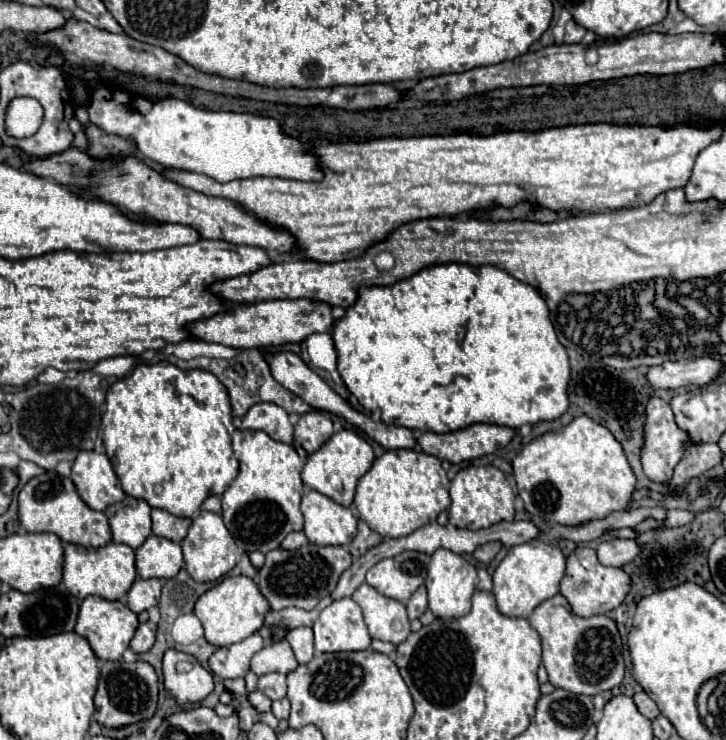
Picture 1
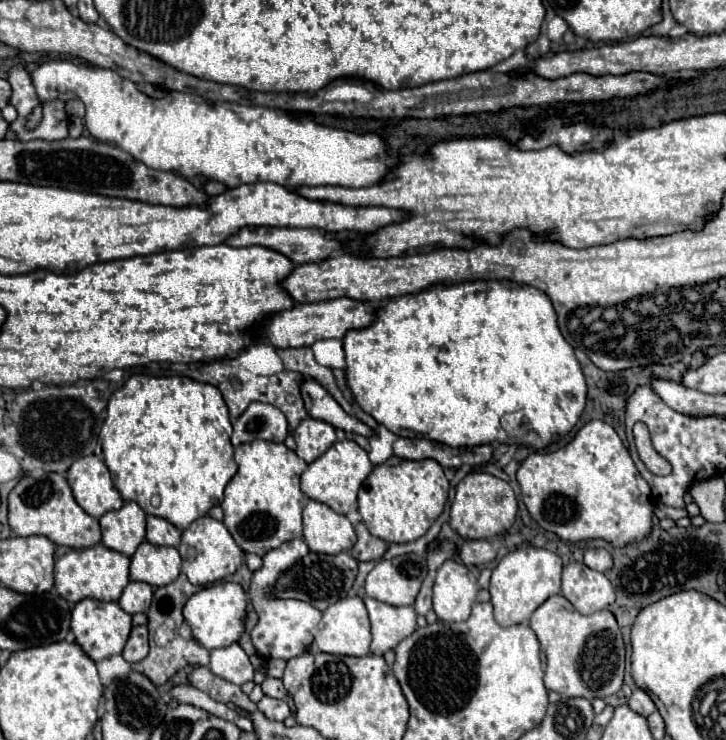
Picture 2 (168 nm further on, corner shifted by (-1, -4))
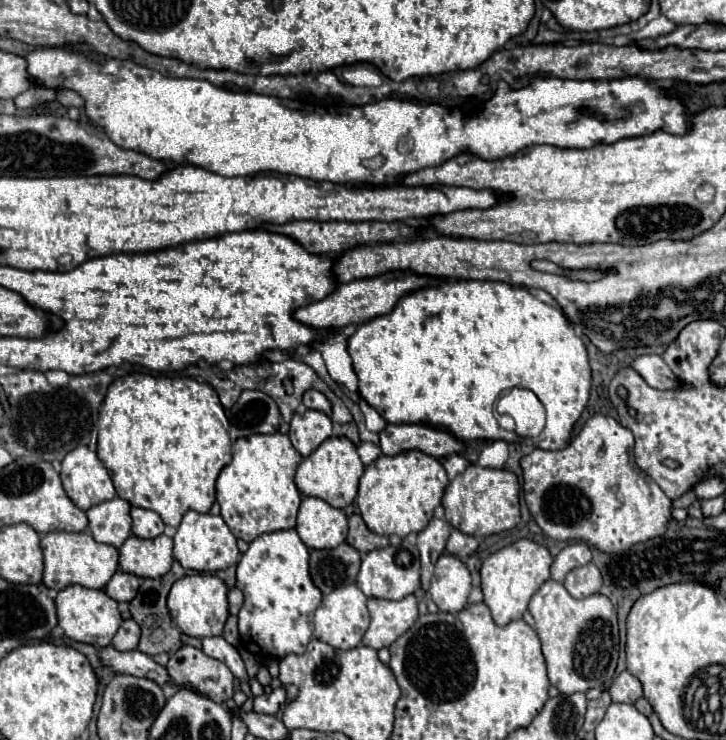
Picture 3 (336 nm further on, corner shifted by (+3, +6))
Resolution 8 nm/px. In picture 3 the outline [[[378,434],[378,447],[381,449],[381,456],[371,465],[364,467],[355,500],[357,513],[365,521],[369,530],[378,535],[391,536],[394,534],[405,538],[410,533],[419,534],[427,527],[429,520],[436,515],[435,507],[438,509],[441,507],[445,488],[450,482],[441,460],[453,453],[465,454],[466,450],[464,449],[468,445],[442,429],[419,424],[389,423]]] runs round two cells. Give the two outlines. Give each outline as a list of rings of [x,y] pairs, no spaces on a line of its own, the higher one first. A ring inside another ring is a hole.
[[[389,423],[378,434],[381,454],[388,456],[417,450],[442,460],[453,453],[465,454],[464,449],[468,447],[467,443],[455,439],[442,429],[427,425]]]
[[[402,451],[395,456],[382,455],[364,467],[356,496],[357,513],[369,530],[378,535],[397,535],[405,538],[410,533],[419,534],[427,527],[441,507],[445,488],[450,480],[441,459],[422,451]]]

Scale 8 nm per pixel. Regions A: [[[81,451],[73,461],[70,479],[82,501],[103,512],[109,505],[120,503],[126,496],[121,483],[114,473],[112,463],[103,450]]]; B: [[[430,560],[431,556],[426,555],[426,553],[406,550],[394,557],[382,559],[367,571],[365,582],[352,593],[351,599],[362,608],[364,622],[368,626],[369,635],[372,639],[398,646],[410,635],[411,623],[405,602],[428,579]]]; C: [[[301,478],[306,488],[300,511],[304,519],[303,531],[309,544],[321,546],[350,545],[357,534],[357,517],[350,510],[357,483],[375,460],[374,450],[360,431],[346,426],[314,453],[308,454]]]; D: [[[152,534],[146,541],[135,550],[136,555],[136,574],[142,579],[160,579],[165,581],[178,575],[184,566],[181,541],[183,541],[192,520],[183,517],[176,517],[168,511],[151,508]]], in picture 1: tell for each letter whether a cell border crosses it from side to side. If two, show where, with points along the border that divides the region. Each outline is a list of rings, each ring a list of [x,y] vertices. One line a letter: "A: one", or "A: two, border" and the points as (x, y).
A: one
B: two, border (365, 582), (381, 594), (404, 603)
C: two, border (306, 489), (317, 490), (329, 496), (335, 502), (349, 508)
D: two, border (152, 534), (166, 538), (180, 543)

